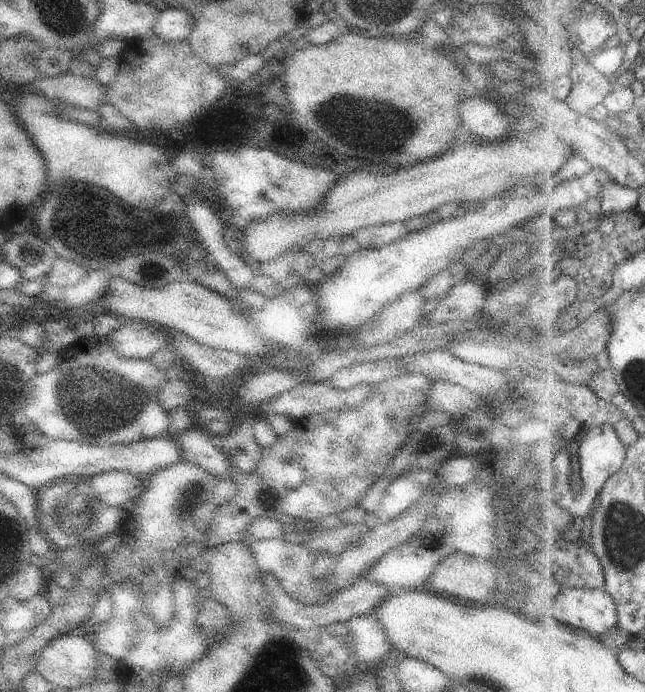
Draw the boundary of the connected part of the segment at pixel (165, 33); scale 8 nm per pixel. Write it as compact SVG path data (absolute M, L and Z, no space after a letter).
M167 8L161 11L158 22L153 28L154 34L158 34L166 42L182 42L192 34L194 30L194 18L188 10L182 8Z

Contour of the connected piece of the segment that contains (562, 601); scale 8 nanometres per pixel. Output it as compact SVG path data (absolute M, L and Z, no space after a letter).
M565 588L555 608L554 618L598 638L619 627L617 600L605 588Z

